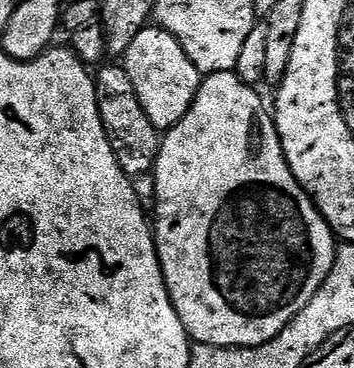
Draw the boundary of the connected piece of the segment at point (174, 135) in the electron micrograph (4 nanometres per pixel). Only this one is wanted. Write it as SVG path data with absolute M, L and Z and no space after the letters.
M215 72L212 76L203 76L197 98L193 98L193 106L189 106L189 114L177 122L177 126L168 128L162 133L159 146L159 157L155 163L155 216L153 212L153 231L155 233L155 249L159 252L159 265L165 278L165 286L169 290L169 298L185 326L187 335L195 344L208 344L218 348L260 348L268 344L317 294L317 290L325 282L329 270L335 261L337 237L331 231L327 220L311 201L311 197L297 182L291 173L291 167L283 153L279 135L275 129L274 115L263 105L256 89L246 84L234 72Z

